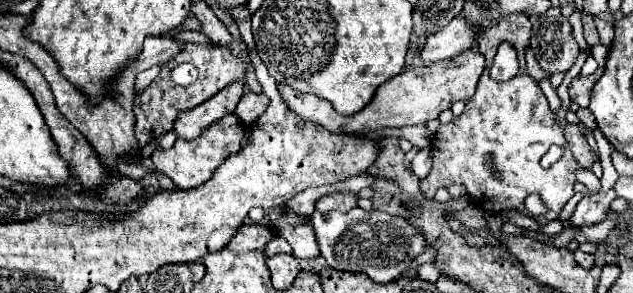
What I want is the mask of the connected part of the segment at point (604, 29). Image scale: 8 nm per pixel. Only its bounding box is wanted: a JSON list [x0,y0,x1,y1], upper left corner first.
[594,18,614,46]

